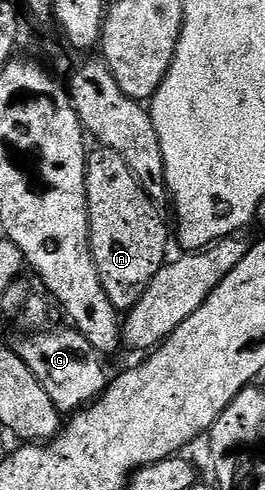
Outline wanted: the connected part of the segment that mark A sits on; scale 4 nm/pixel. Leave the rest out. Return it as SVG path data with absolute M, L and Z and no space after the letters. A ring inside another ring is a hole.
M94 147L88 153L85 166L85 197L89 207L89 249L97 267L103 290L107 298L118 310L128 310L139 302L141 293L155 278L161 265L166 263L165 251L171 244L171 232L165 229L161 216L157 213L158 205L139 186L139 182L131 174L127 162L115 150Z

